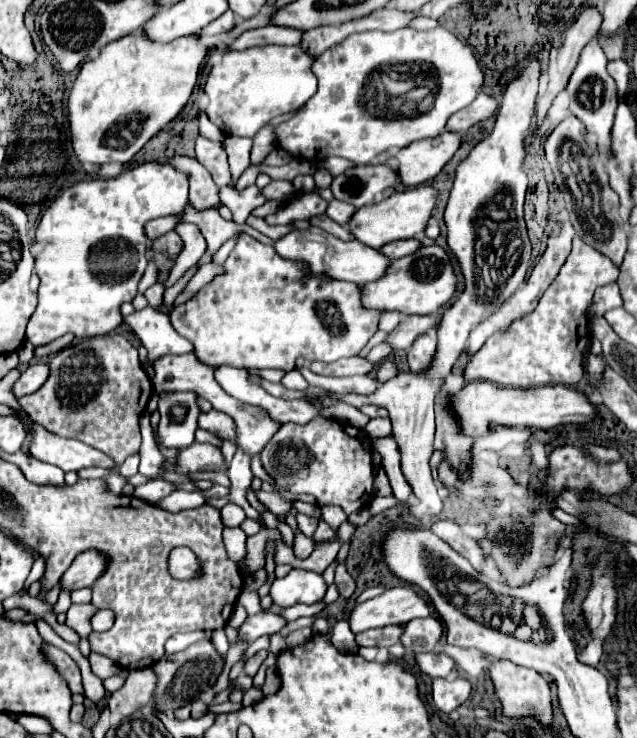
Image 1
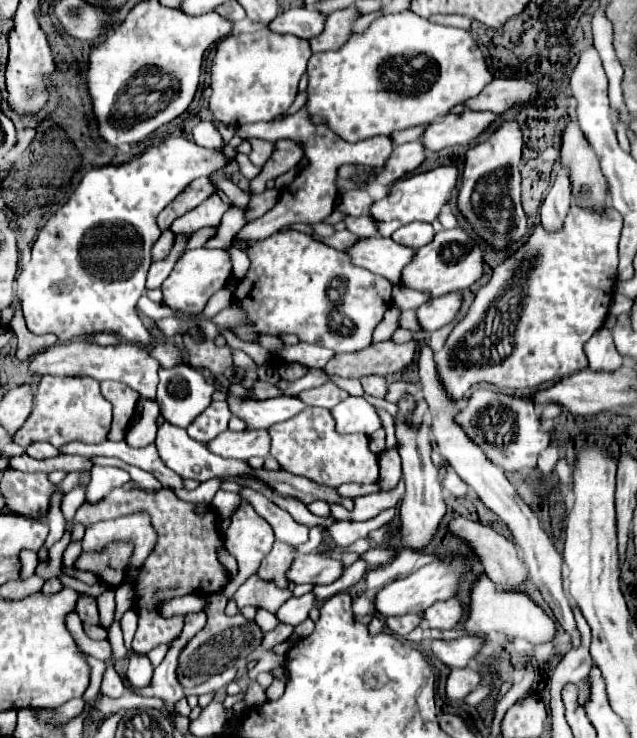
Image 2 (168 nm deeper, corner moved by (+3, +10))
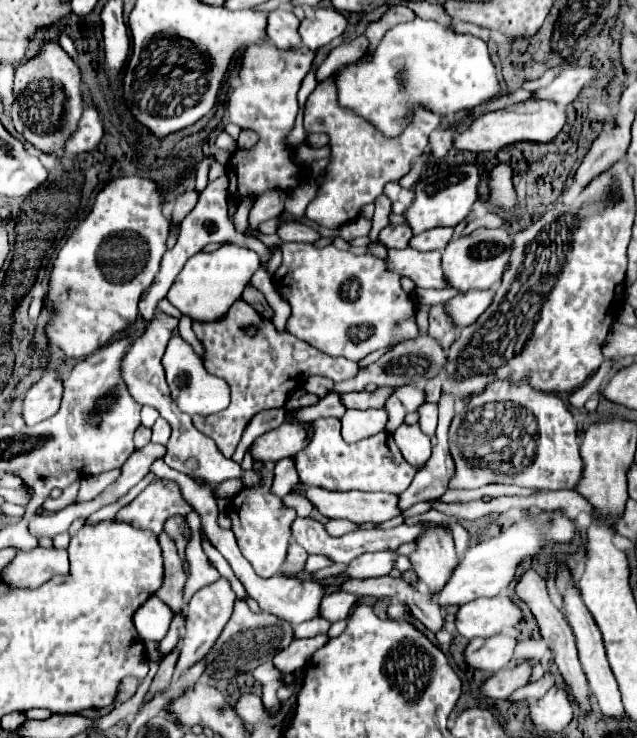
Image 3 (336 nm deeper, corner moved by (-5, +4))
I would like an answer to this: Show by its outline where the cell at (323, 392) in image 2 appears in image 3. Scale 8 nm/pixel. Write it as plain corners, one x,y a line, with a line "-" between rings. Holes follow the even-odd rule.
378,388
376,392
348,392
348,394
340,394
342,404
350,410
366,410
366,408
382,408
386,398
390,396
392,388

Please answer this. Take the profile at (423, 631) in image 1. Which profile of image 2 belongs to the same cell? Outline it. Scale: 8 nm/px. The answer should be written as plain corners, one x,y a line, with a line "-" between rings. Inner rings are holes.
458,598
442,600
442,602
436,602
434,606
430,606
430,608
424,612
422,628
424,628
424,630
432,630
432,628
452,630
452,628
456,628
456,626
462,624
464,616
466,616
466,606
464,606
464,602
460,602

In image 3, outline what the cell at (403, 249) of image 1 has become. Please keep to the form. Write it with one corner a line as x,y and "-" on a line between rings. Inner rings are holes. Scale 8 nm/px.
434,228
434,230
426,230
418,236
410,238
410,248
420,250
420,252
430,252
430,250
442,250
446,248
448,240
452,238
452,228

